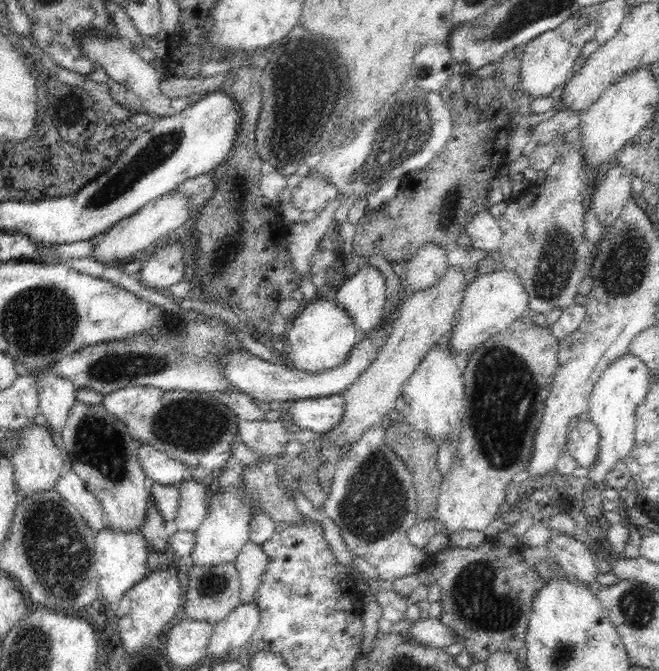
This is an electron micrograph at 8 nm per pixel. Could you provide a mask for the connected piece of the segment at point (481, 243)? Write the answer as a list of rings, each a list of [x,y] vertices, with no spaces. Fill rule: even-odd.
[[[482,208],[465,228],[476,251],[484,250],[486,254],[501,250],[503,232],[499,221],[490,214],[490,210]]]

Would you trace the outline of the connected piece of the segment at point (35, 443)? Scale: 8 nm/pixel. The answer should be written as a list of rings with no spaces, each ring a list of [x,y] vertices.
[[[36,421],[35,424],[26,426],[20,430],[18,447],[11,461],[15,466],[15,483],[18,495],[21,498],[32,496],[34,492],[54,490],[65,464],[62,459],[61,451],[54,444],[52,433],[48,426],[42,421]]]

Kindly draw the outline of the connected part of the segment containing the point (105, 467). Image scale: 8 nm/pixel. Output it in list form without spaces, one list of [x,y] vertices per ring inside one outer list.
[[[76,402],[70,408],[61,434],[69,468],[102,503],[107,526],[120,532],[141,530],[146,520],[148,498],[151,496],[147,488],[148,478],[137,457],[141,442],[134,440],[128,427],[108,414],[102,404],[90,406]]]

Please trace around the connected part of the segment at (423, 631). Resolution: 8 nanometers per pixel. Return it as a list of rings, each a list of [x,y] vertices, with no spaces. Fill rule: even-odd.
[[[440,619],[416,621],[404,632],[406,637],[410,637],[413,642],[438,649],[443,649],[445,646],[456,642],[454,633],[450,633],[450,629],[446,629]]]

